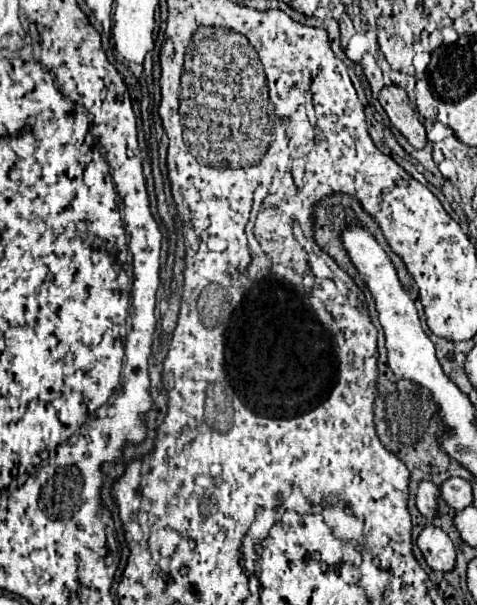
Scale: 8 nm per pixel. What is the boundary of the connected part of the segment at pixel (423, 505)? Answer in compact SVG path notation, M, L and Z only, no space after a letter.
M420 481L416 491L416 507L424 517L432 517L436 513L436 499L436 485L432 485L432 481Z

